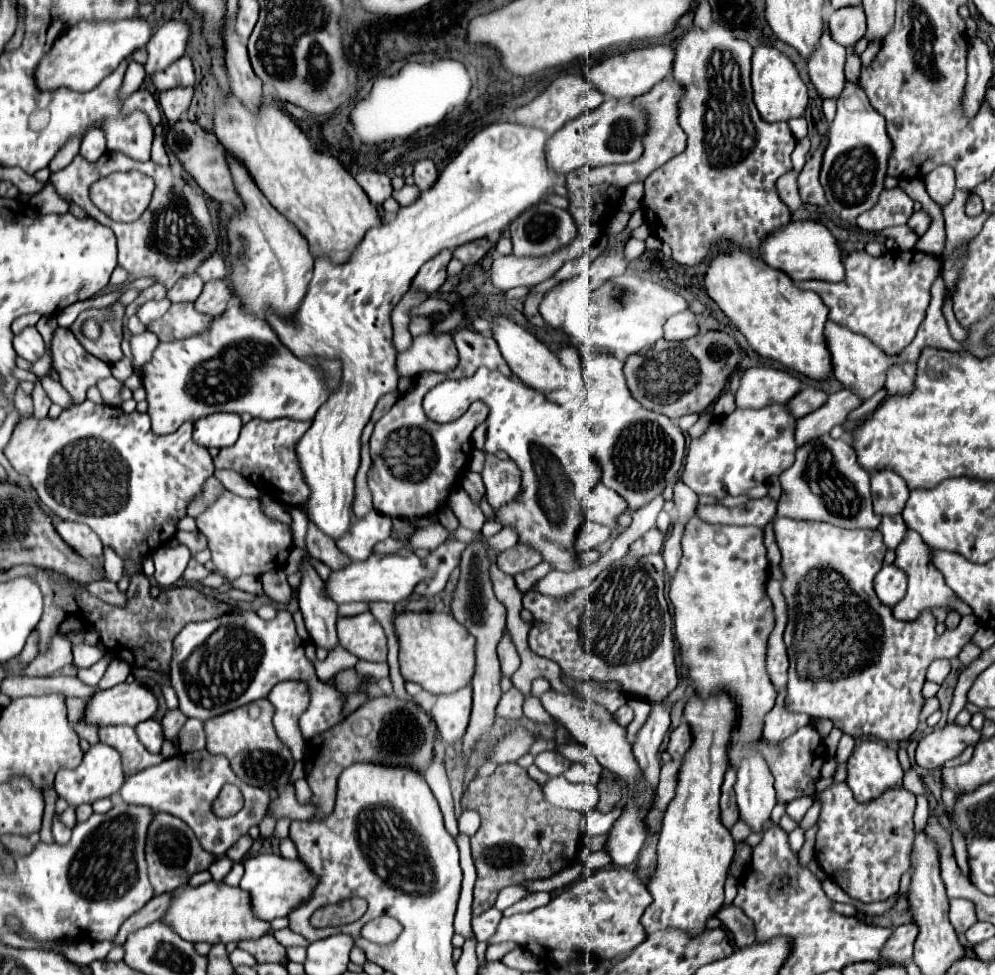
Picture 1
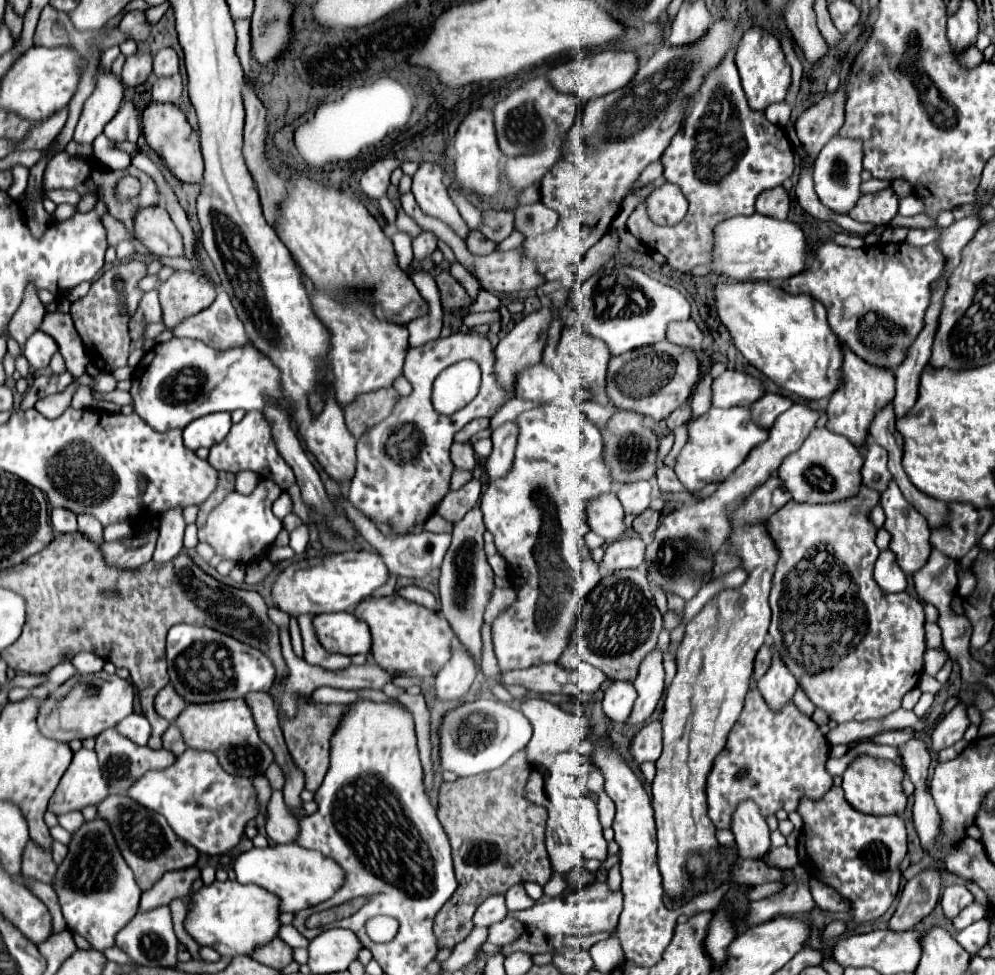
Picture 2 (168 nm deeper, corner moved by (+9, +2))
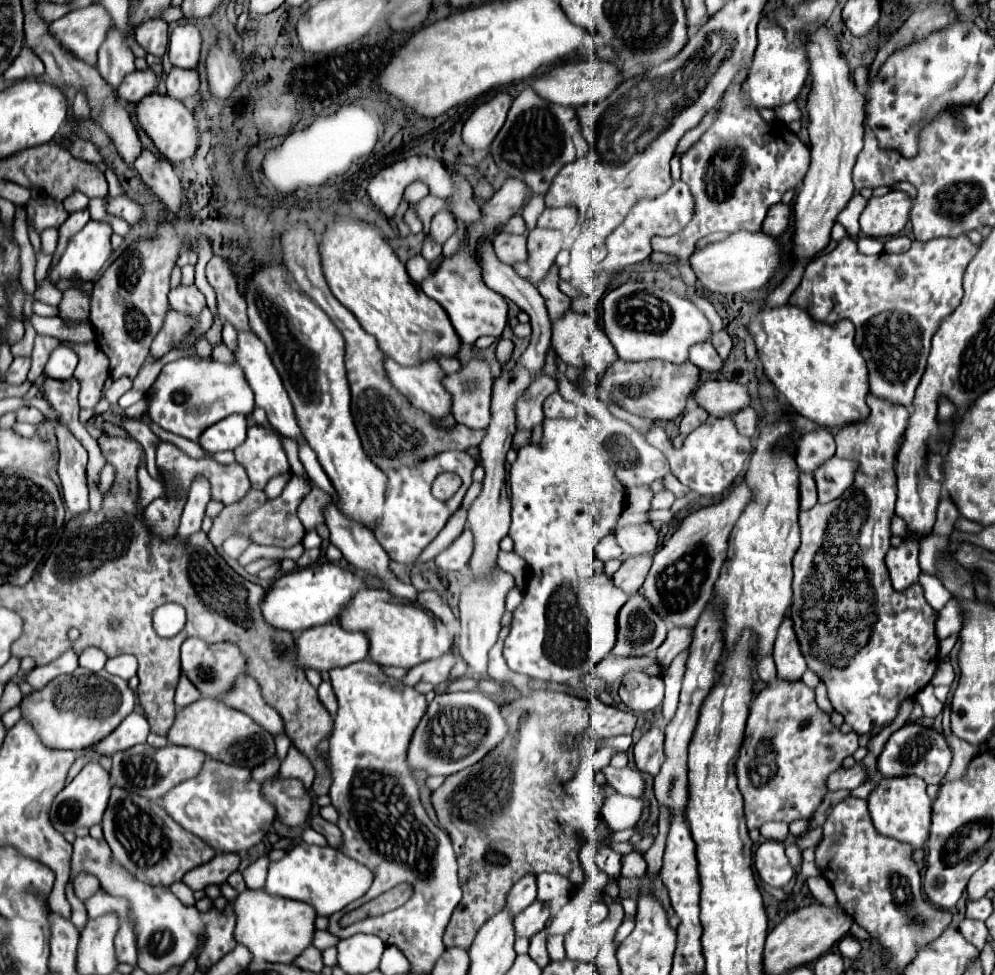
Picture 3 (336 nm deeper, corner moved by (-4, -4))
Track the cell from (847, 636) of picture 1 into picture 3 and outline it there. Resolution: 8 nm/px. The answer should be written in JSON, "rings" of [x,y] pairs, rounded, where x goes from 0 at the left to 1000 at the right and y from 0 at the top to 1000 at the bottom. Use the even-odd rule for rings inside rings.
{"rings":[[[876,404],[872,406],[872,416],[876,423],[870,431],[844,439],[840,445],[840,468],[862,474],[856,498],[846,507],[848,511],[840,511],[832,517],[820,517],[818,521],[804,525],[806,558],[796,576],[798,611],[794,624],[798,648],[806,663],[812,685],[830,699],[832,716],[838,728],[848,734],[848,741],[854,743],[860,753],[894,743],[903,732],[905,718],[919,714],[921,708],[927,708],[943,685],[943,654],[939,650],[943,630],[931,617],[927,601],[913,603],[913,607],[901,607],[888,578],[896,552],[894,535],[901,515],[901,464],[915,425],[911,418],[894,414]]]}

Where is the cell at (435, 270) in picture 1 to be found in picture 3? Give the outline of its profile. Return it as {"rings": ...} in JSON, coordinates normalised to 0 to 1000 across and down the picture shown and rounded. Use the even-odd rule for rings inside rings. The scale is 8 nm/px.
{"rings":[[[442,215],[440,219],[436,219],[434,230],[432,230],[432,240],[440,250],[446,250],[456,238],[458,238],[458,226],[454,217]]]}

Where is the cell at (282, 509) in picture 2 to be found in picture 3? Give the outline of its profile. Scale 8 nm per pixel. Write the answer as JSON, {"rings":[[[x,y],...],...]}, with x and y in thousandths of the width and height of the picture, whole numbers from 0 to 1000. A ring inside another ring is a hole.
{"rings":[[[316,498],[299,521],[299,531],[308,544],[316,544],[320,537],[326,537],[326,517],[334,517],[334,509]]]}

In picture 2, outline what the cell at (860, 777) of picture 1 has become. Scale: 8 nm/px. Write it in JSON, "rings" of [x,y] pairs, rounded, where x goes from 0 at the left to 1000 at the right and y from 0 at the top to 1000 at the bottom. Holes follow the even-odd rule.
{"rings":[[[863,773],[847,794],[849,821],[867,835],[908,835],[912,827],[912,816],[908,814],[906,798],[908,790],[899,782],[873,773]]]}

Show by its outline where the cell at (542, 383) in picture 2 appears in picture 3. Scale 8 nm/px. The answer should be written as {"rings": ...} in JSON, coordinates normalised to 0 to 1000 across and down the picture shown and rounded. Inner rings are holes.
{"rings":[[[561,402],[551,406],[547,412],[547,427],[549,429],[577,429],[579,416],[571,410],[567,410]]]}

